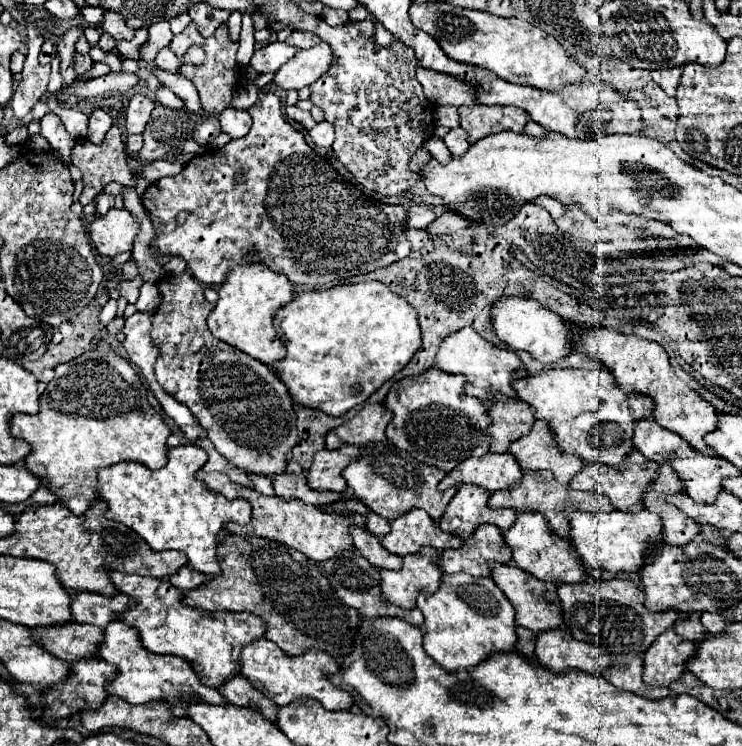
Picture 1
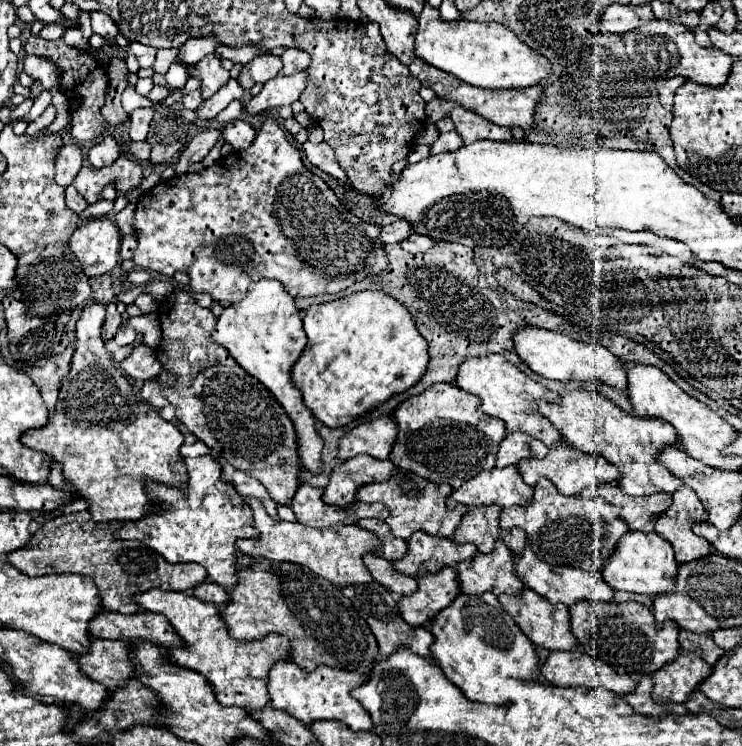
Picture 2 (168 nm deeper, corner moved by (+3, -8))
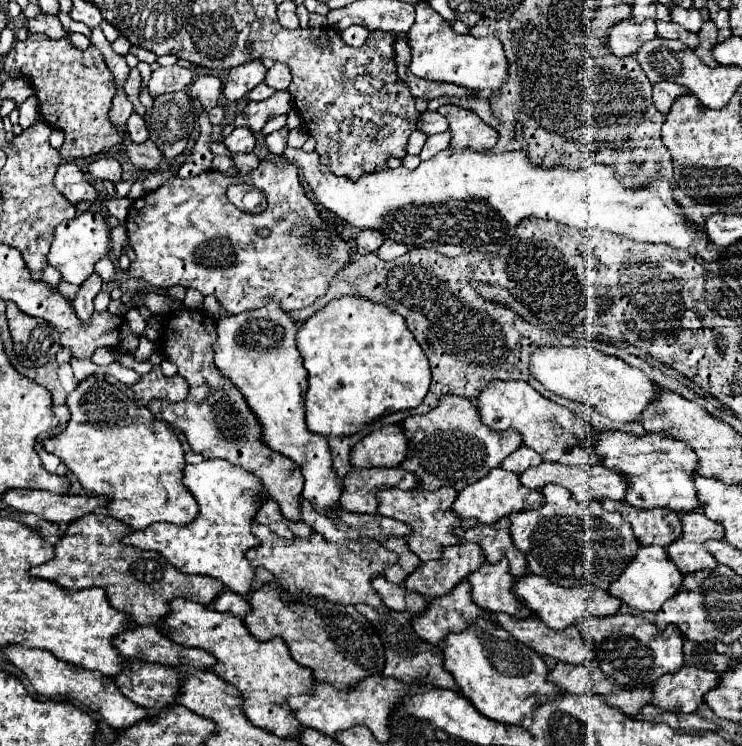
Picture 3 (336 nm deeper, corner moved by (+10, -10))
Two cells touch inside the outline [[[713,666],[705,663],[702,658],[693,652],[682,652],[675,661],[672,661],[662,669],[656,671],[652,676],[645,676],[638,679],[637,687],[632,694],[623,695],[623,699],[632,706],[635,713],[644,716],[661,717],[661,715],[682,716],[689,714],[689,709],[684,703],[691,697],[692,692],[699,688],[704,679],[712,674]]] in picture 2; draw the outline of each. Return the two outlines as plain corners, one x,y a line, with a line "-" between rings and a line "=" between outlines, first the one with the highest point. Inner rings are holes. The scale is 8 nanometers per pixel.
682,652
675,661
652,674
655,702
684,704
700,683
712,674
712,668
696,653
=
651,676
638,679
637,687
632,694
623,695
623,699
632,706
635,713
644,716
661,717
661,715
682,716
689,714
689,709
679,703
657,703
652,696
653,681

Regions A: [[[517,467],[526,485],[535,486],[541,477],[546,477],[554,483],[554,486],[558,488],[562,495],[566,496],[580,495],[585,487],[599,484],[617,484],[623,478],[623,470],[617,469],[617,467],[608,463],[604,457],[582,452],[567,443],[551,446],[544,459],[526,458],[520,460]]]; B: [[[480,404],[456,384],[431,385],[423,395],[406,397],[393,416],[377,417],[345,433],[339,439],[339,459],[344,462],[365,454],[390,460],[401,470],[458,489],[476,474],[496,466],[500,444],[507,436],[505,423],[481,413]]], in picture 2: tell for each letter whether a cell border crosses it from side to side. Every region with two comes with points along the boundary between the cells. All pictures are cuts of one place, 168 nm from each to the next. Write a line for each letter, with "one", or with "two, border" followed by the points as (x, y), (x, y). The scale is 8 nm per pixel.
A: one
B: two, border (393, 416), (392, 419), (397, 425), (398, 432), (388, 455), (389, 459)

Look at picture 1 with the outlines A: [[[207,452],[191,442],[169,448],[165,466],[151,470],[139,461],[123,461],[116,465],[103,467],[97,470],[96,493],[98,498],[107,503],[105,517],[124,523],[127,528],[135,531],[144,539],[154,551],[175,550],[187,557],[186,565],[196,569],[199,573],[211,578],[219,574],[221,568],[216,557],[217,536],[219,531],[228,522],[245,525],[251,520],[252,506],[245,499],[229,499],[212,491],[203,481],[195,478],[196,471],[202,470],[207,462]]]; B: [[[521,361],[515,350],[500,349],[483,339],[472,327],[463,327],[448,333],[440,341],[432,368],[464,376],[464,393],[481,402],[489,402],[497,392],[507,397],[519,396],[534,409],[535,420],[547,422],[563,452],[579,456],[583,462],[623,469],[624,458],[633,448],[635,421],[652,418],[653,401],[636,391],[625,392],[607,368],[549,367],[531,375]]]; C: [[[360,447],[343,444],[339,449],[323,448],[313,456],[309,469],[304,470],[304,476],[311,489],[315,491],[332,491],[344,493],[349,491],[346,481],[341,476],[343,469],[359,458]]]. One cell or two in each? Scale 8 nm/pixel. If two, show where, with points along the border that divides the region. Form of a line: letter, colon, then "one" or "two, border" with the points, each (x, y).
A: one
B: two, border (527, 375), (515, 378), (511, 382), (511, 387), (516, 395)
C: one

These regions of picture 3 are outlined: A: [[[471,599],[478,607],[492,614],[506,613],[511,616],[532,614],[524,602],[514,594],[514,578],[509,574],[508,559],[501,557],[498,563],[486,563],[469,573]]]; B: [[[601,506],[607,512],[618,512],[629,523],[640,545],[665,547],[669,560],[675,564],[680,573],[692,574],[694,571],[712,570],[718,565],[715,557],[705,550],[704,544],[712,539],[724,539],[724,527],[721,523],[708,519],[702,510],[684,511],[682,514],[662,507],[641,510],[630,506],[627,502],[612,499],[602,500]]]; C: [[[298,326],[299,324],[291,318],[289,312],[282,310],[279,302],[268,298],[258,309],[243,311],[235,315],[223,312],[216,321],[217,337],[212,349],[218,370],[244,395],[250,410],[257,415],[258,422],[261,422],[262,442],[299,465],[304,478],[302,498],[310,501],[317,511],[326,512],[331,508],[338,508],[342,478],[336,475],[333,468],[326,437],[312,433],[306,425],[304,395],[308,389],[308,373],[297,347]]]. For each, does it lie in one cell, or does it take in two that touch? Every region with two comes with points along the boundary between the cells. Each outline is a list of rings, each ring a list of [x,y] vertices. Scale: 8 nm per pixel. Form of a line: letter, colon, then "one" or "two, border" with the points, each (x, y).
A: one
B: two, border (679, 514), (680, 537), (672, 540), (665, 547)
C: one

